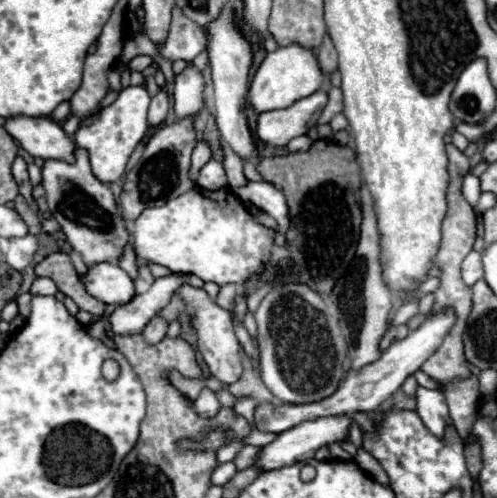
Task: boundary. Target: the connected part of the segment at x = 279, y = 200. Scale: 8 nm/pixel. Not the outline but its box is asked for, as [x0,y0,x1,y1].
[235,182,289,232]

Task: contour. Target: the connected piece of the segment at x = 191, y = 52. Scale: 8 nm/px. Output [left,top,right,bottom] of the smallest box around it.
[159,8,207,62]

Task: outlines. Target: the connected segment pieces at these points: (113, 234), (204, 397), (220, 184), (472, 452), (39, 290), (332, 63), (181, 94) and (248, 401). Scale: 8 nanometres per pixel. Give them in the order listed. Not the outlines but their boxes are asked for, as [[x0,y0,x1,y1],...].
[[43,148,129,268],[193,388,221,418],[197,158,227,190],[465,442,481,480],[31,278,57,296],[319,34,337,74],[175,66,205,118],[235,396,259,426]]

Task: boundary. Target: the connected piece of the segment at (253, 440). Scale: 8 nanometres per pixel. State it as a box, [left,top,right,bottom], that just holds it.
[245,430,277,448]

